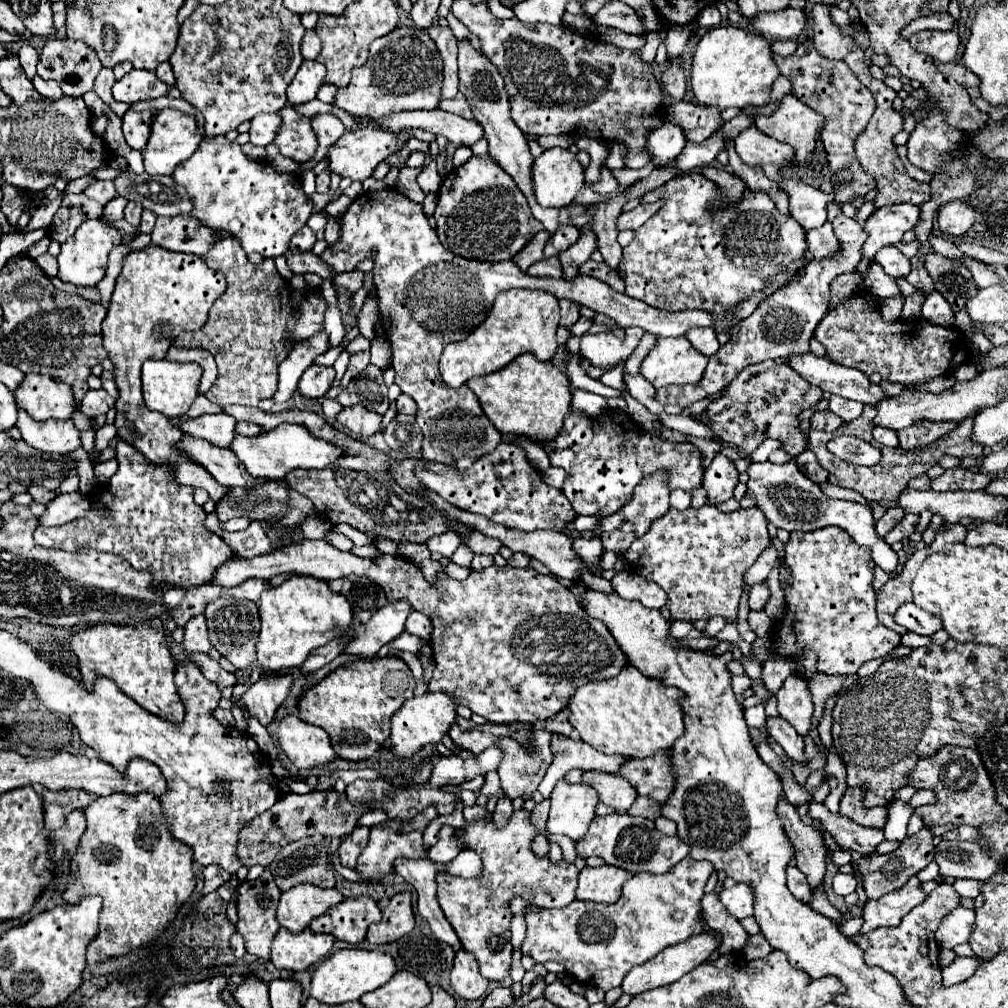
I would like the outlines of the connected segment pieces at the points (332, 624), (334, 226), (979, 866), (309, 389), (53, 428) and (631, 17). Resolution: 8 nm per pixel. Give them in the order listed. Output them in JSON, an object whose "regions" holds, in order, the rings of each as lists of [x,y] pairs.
{"regions":[[[[293,575],[279,587],[265,591],[259,603],[259,617],[261,633],[257,641],[257,661],[269,671],[301,667],[313,649],[345,633],[353,619],[351,605],[343,595],[331,591],[325,581],[307,575]]],[[[331,218],[328,220],[324,230],[324,239],[329,245],[332,245],[339,239],[341,227],[342,223],[340,219]]],[[[947,839],[937,841],[935,861],[941,875],[951,875],[955,879],[985,881],[997,869],[997,861],[985,855],[975,843],[957,843]]],[[[311,365],[303,373],[303,377],[301,377],[299,385],[297,385],[297,391],[307,399],[321,399],[329,391],[333,379],[335,379],[335,369],[333,367]]],[[[19,411],[15,425],[21,437],[41,453],[71,453],[81,447],[79,429],[71,421],[35,421],[27,411]]],[[[611,1],[611,3],[603,5],[593,15],[593,21],[599,27],[611,27],[611,29],[619,29],[625,33],[645,33],[637,13],[621,1]]]]}

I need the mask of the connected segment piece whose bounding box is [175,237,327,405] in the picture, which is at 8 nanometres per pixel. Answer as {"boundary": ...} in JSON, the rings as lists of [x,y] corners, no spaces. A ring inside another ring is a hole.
{"boundary":[[[227,237],[227,239],[219,241],[203,257],[203,261],[211,269],[219,269],[219,271],[225,273],[227,291],[211,307],[209,321],[205,323],[205,327],[201,327],[199,331],[181,333],[175,339],[175,345],[177,347],[207,349],[215,357],[219,375],[217,375],[217,381],[213,383],[213,387],[205,393],[205,397],[211,403],[217,403],[217,405],[229,405],[229,403],[257,405],[261,399],[269,399],[275,393],[275,389],[277,389],[277,367],[287,357],[291,347],[295,343],[301,343],[301,341],[313,337],[315,333],[323,331],[323,319],[325,319],[325,311],[327,311],[327,301],[323,299],[323,295],[315,297],[313,291],[305,291],[303,301],[295,305],[293,303],[291,285],[289,285],[287,279],[283,279],[279,275],[279,271],[275,269],[275,261],[273,259],[265,259],[261,265],[253,265],[247,259],[245,251],[241,249],[241,243],[235,237]]]}

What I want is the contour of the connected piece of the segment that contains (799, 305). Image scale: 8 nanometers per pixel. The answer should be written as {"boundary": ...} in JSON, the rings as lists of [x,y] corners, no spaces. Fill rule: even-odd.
{"boundary":[[[837,203],[829,205],[827,219],[833,223],[835,237],[839,239],[839,249],[821,261],[807,261],[803,275],[799,279],[791,281],[783,289],[777,289],[755,309],[755,313],[751,317],[739,321],[731,331],[729,343],[723,345],[715,355],[709,357],[707,371],[697,385],[661,387],[655,393],[657,401],[661,401],[663,405],[673,403],[673,405],[689,407],[695,401],[725,389],[735,379],[737,373],[741,373],[745,367],[749,367],[753,363],[761,363],[767,359],[785,361],[789,355],[801,355],[801,353],[809,351],[809,339],[813,337],[817,323],[823,319],[823,315],[829,309],[827,307],[829,305],[829,283],[841,273],[857,271],[857,263],[863,259],[861,247],[867,239],[863,225],[857,223],[855,219],[847,219],[841,213],[841,207],[837,207]]]}

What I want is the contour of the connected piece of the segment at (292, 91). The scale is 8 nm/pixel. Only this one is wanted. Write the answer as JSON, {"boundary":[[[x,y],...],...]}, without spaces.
{"boundary":[[[303,61],[287,91],[289,105],[295,107],[315,99],[319,87],[323,85],[323,79],[325,79],[325,65],[321,65],[319,61]]]}

